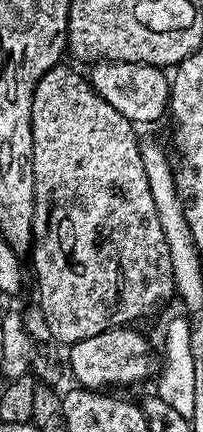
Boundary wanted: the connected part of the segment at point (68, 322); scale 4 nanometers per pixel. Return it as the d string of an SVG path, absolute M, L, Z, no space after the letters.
M59 66L48 70L48 74L40 78L36 86L36 94L32 98L32 150L36 178L32 257L34 256L34 280L38 283L38 304L42 307L42 320L46 323L45 331L54 336L62 346L75 344L96 334L104 334L113 328L133 325L138 322L134 320L148 315L157 304L162 304L169 296L175 295L168 242L160 226L160 214L156 214L156 202L152 202L152 190L148 190L148 174L144 174L144 162L140 158L142 144L134 132L137 132L135 125L131 124L128 118L124 118L120 110L108 106L108 102L104 102L104 98L96 94L96 90L83 73L81 76L70 68Z

